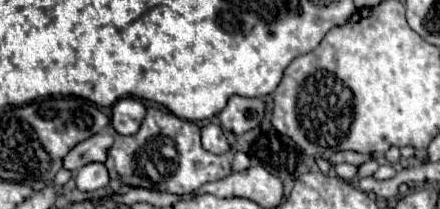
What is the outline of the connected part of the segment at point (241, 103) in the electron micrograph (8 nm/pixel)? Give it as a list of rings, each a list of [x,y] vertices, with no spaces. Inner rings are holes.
[[[233,95],[227,101],[227,107],[219,113],[219,121],[225,131],[241,135],[245,131],[255,129],[261,123],[263,115],[265,115],[265,103],[261,99]]]

